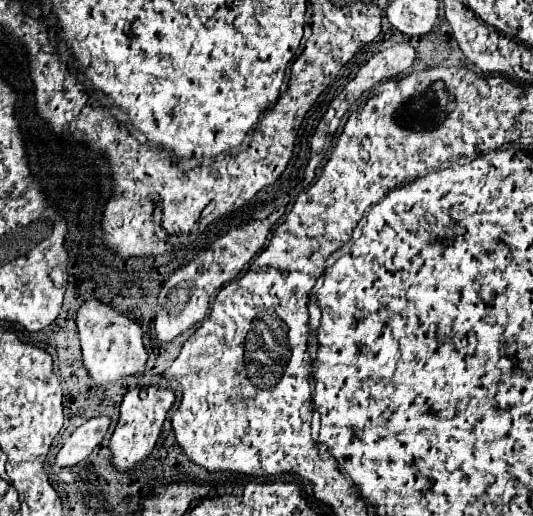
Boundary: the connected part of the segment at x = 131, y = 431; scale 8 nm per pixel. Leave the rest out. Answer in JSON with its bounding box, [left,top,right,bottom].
[110,385,174,473]

